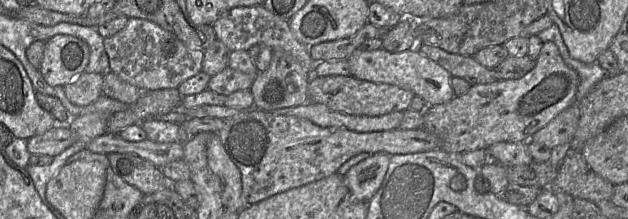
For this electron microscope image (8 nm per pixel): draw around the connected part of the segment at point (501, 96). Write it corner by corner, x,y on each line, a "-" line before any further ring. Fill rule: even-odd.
553,42
543,43
535,67
520,79
497,80
471,85
461,96
423,112
423,127
440,140
440,149
447,153
486,150
498,142
528,142
539,129
560,112
576,103
580,83
578,73
562,59

